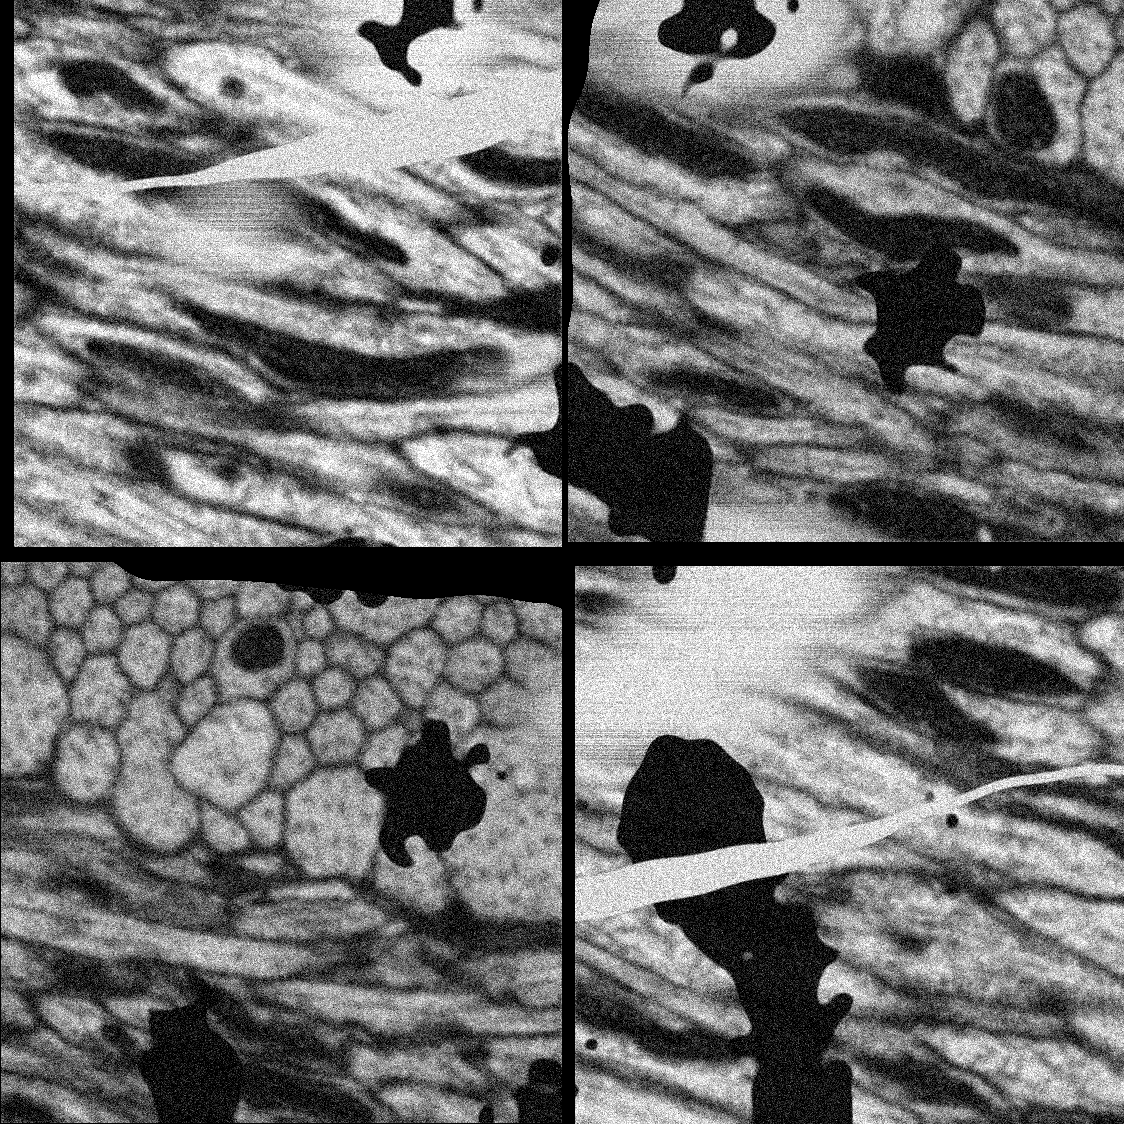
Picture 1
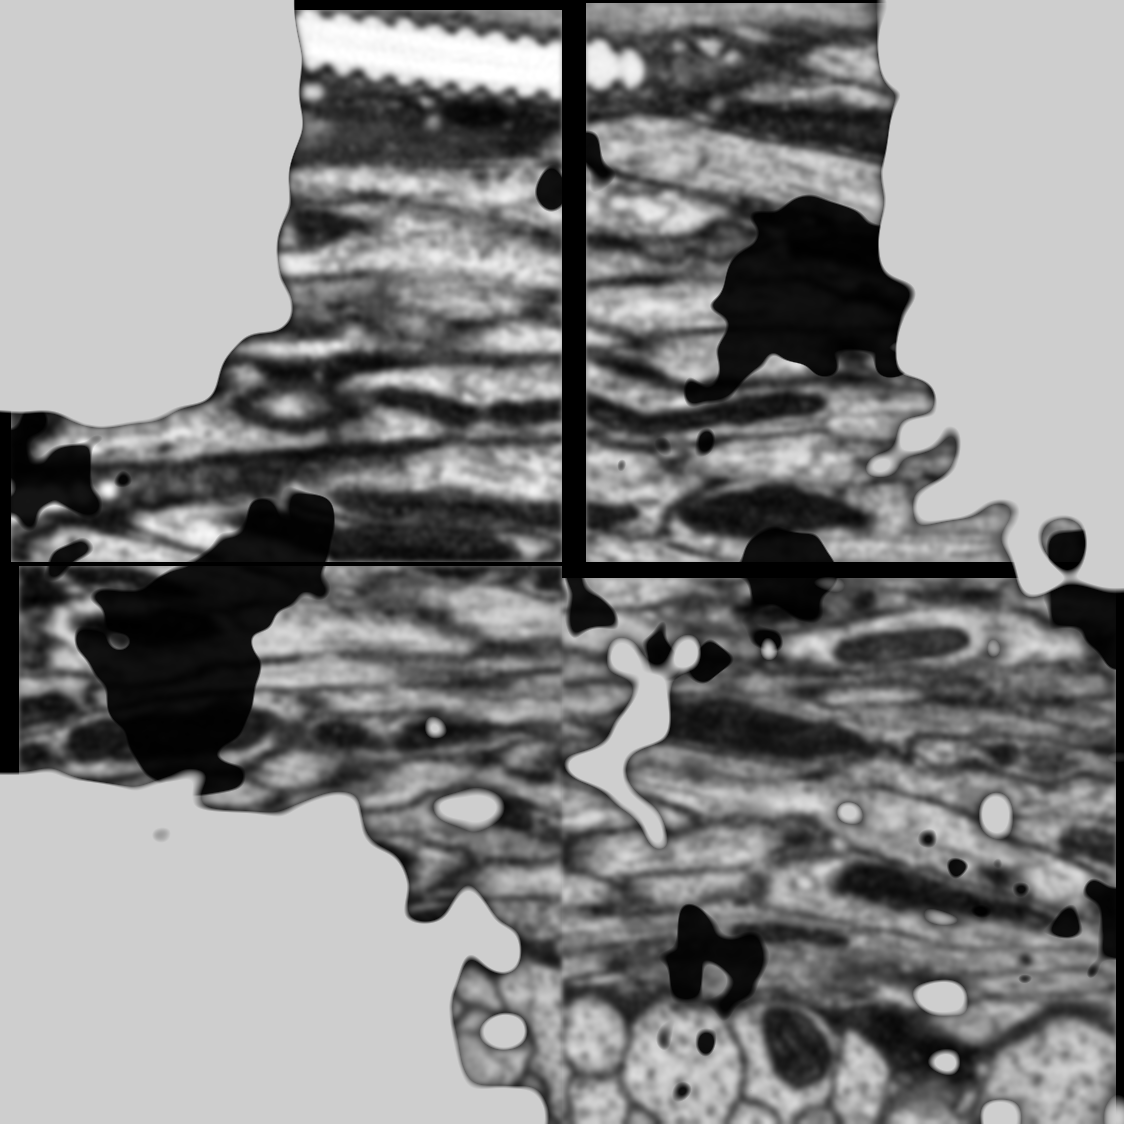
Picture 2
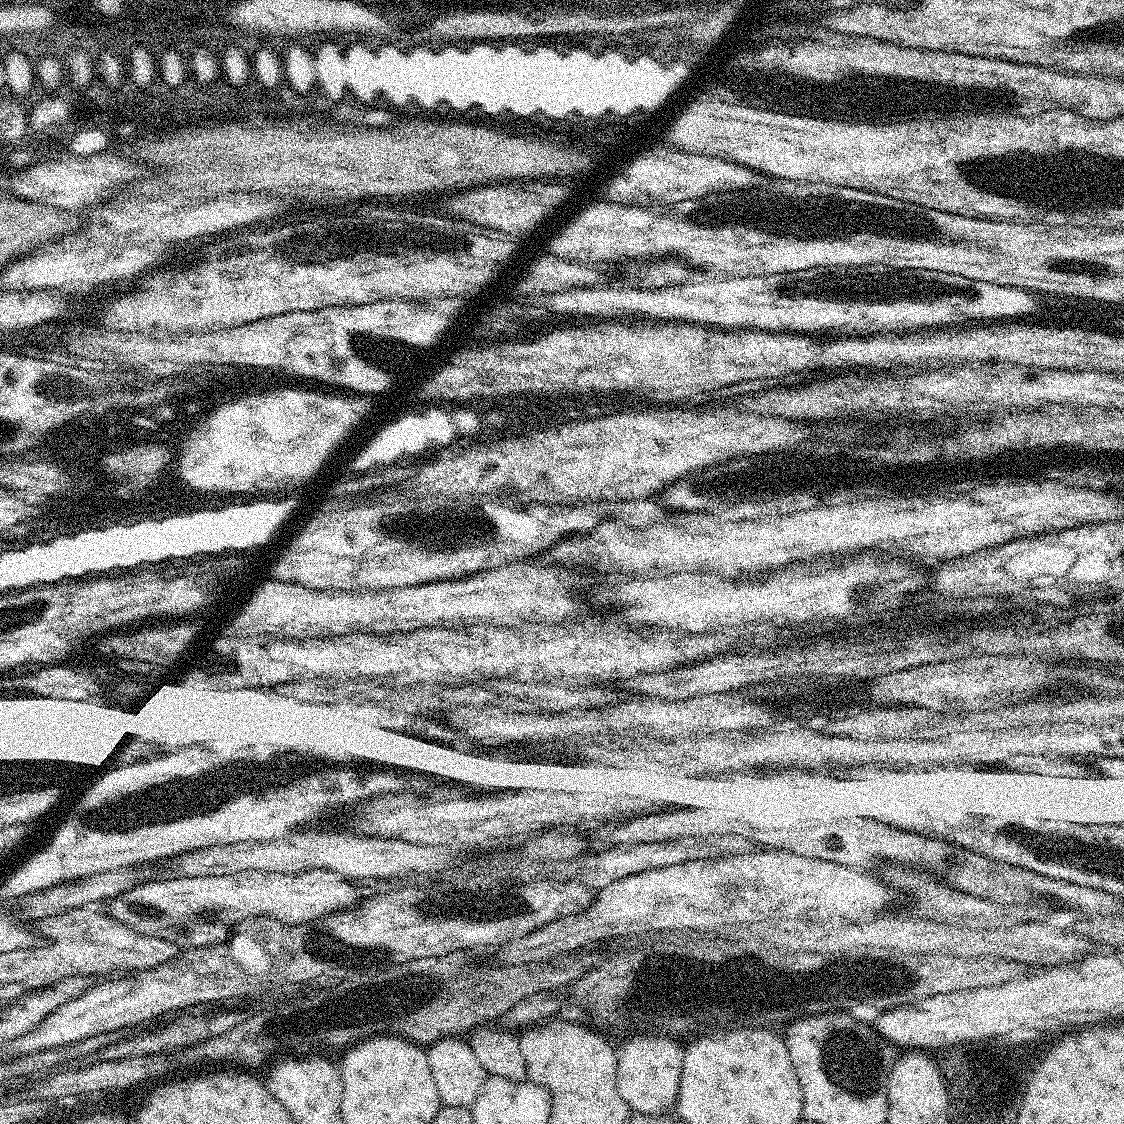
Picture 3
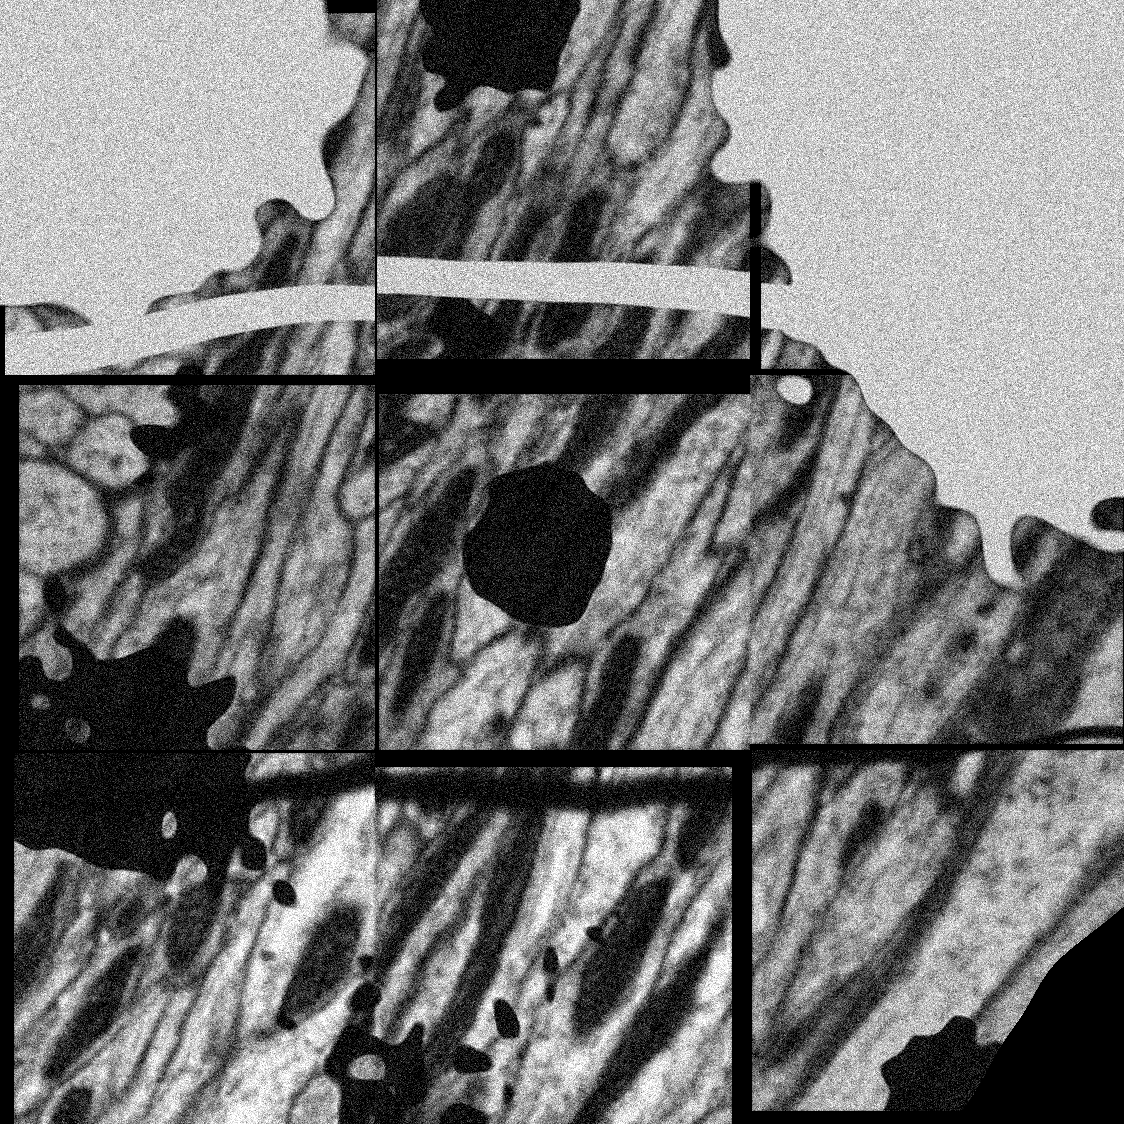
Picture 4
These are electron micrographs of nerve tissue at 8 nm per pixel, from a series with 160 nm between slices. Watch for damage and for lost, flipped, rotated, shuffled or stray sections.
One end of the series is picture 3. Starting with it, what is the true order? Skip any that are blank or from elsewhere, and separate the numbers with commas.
3, 2, 1, 4

